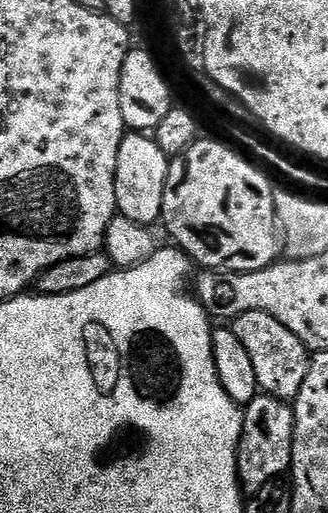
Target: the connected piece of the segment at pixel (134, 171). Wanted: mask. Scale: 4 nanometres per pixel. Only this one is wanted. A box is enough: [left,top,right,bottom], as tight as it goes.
[116,133,170,227]

